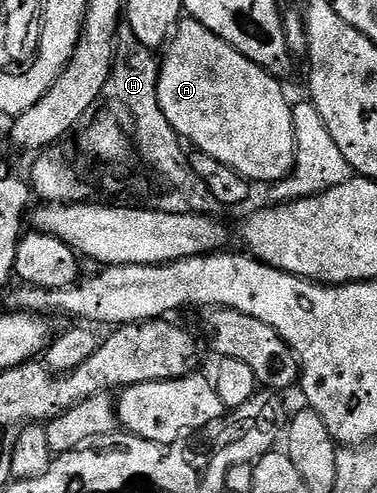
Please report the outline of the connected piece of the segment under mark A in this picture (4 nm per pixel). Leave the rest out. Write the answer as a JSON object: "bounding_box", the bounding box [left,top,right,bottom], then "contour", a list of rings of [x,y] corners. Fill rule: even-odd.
{"bounding_box":[157,16,295,184],"contour":[[[187,16],[180,21],[171,41],[162,51],[157,100],[161,100],[161,112],[165,112],[165,120],[173,124],[184,143],[192,142],[195,150],[213,156],[213,160],[221,160],[221,164],[229,164],[229,168],[245,176],[252,184],[274,184],[286,178],[295,166],[293,106],[290,101],[287,103],[283,85],[274,74],[253,64],[253,60],[221,40],[221,36],[209,32],[205,24]]]}

